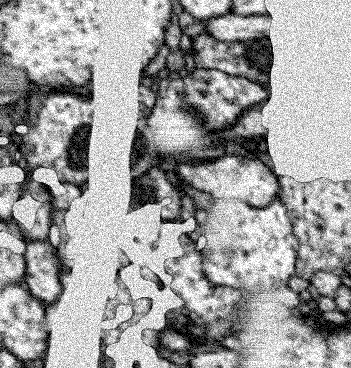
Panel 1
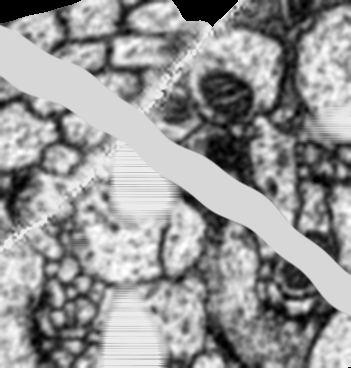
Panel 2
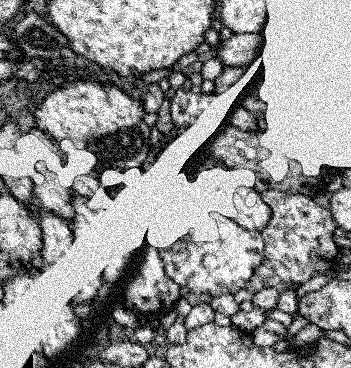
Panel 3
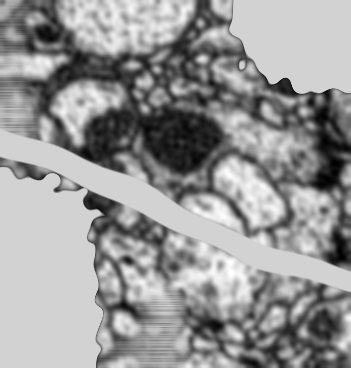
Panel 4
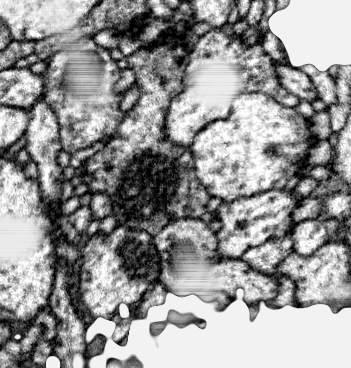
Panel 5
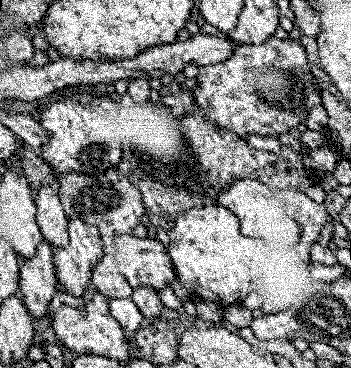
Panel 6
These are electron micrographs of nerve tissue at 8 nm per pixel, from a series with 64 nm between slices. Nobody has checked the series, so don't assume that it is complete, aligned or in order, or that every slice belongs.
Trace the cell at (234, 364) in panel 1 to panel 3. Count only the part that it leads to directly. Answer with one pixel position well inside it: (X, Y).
(128, 355)

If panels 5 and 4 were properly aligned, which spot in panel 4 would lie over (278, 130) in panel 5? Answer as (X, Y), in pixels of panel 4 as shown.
(227, 294)

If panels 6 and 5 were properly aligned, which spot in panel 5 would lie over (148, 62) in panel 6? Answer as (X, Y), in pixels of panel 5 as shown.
(54, 216)

